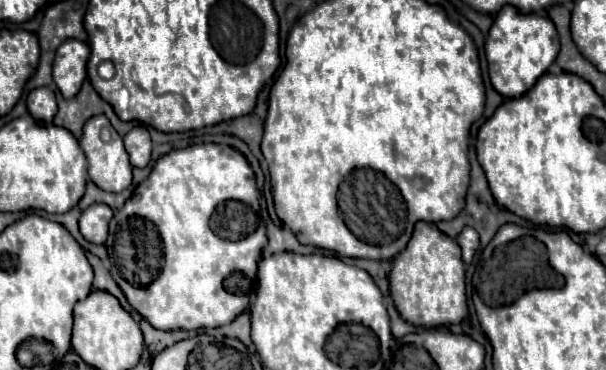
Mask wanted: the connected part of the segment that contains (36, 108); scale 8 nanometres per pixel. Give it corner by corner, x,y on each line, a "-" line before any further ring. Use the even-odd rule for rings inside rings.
38,87
38,89
30,91
26,105
28,105
28,113
32,117
38,117
40,121
52,121
54,113
56,113
54,91
50,91
48,87

